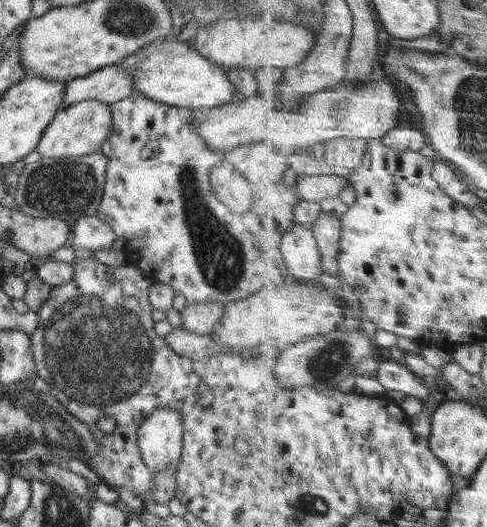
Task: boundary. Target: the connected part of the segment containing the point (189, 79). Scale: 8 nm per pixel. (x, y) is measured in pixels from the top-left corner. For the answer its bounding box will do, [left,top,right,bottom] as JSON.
[115,37,238,111]

